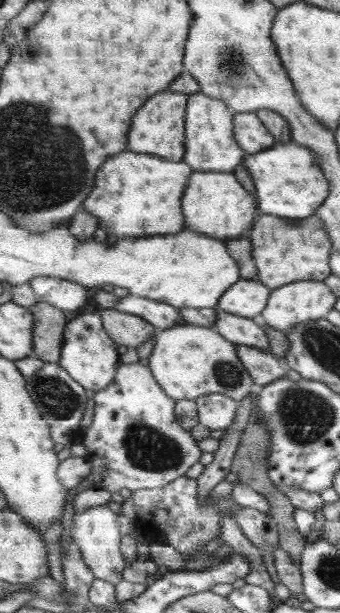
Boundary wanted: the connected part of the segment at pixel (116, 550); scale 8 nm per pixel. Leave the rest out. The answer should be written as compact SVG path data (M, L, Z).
M106 506L91 507L82 514L74 516L72 536L74 541L83 548L84 560L96 573L96 578L120 584L124 580L124 572L129 566L123 551L122 528L118 522L119 515Z

